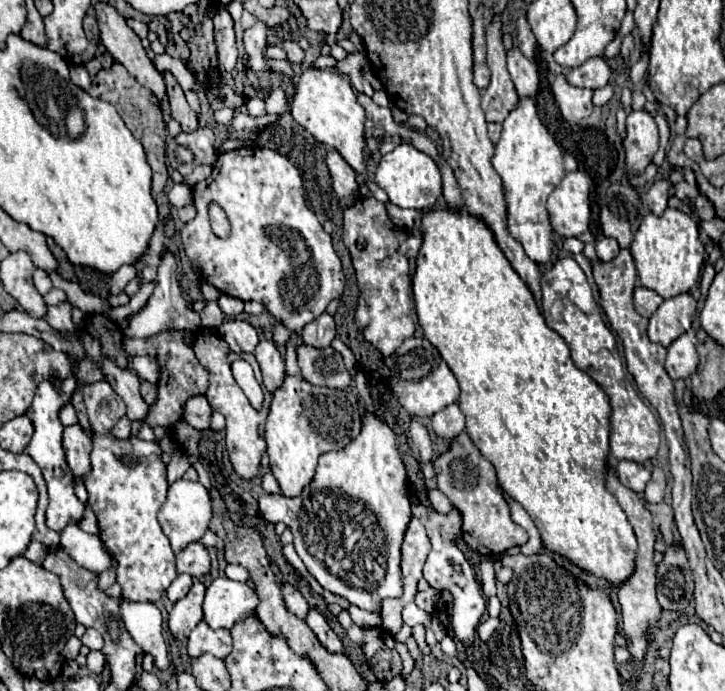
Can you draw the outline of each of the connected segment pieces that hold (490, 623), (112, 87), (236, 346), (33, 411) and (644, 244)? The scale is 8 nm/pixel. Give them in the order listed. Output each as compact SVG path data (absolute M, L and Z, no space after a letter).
M484 617L482 621L480 621L480 625L478 625L478 629L476 629L476 633L478 633L478 637L482 639L482 641L486 641L492 633L494 633L494 629L498 627L498 619L492 619L492 617Z
M114 63L110 69L102 69L94 79L92 79L92 87L88 89L88 93L92 97L98 97L98 99L104 99L108 103L112 103L118 113L122 115L122 119L126 121L126 127L134 133L134 137L144 145L144 151L146 151L146 157L148 157L148 163L152 167L152 195L158 195L164 187L166 187L166 181L168 181L168 171L166 171L166 123L164 123L164 131L162 127L158 125L158 115L154 115L160 105L156 101L156 97L150 93L150 89L142 87L120 63Z
M224 317L218 333L234 353L254 353L254 345L258 345L258 333L248 321Z
M68 377L64 383L62 383L62 389L54 389L48 381L42 381L36 389L36 397L30 405L30 409L26 411L26 417L32 421L34 425L34 435L26 447L26 453L38 463L38 467L42 469L42 475L44 475L44 481L46 481L46 487L48 487L48 509L46 509L46 525L54 531L62 531L66 525L70 523L80 523L82 519L82 511L84 511L84 505L82 501L76 497L74 493L74 475L72 475L72 469L68 467L68 461L66 461L66 453L64 453L64 447L62 447L62 423L58 419L58 411L70 403L70 395L74 393L76 389L76 383L74 383L74 377Z
M668 207L662 215L648 213L642 219L638 231L632 235L630 251L640 283L648 289L654 289L664 299L688 293L698 283L706 253L698 239L698 225L684 211L672 207Z

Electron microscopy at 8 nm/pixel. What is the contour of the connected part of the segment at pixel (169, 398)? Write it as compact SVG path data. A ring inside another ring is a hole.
M160 331L158 335L152 335L148 339L124 341L124 349L128 355L130 353L132 355L152 355L160 365L160 377L157 383L158 397L156 403L150 407L150 413L144 421L150 427L174 425L174 421L182 417L184 403L194 395L204 395L208 389L208 371L200 365L192 347L184 341L184 335L186 335L184 331Z

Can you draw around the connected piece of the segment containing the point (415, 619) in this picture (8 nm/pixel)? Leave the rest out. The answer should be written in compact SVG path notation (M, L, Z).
M410 601L404 609L402 609L402 619L404 619L404 623L408 623L408 625L418 625L418 623L422 623L422 611L416 607L416 603L414 601Z

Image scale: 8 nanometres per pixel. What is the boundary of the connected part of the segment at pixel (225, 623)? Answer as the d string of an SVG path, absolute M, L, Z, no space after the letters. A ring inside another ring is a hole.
M216 577L206 589L204 619L212 629L230 629L234 621L254 613L258 595L246 583L232 581L228 577Z

